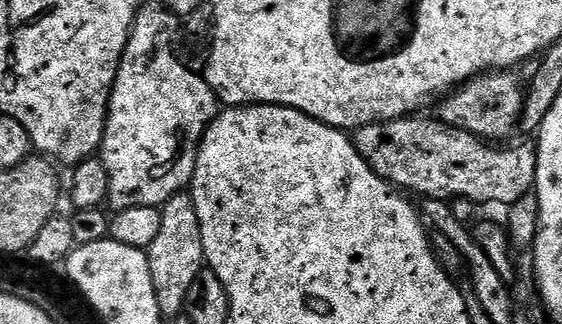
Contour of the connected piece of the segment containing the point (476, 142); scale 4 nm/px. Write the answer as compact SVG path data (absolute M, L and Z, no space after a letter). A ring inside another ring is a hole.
M424 117L391 119L385 123L371 123L365 127L357 127L354 132L356 152L368 162L374 173L378 173L378 177L388 180L397 189L403 189L405 192L413 191L408 193L416 197L449 201L469 199L474 205L480 203L511 205L533 194L538 165L535 146L512 147L509 151L499 151L496 148L499 146L489 145L477 135L451 127L449 123L442 123L439 118L420 118Z

